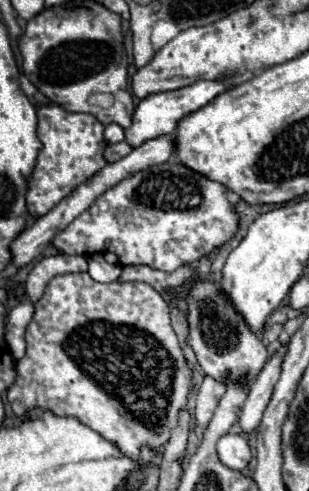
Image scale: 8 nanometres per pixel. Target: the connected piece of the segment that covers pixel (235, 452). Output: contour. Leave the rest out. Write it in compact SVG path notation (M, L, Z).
M226 434L218 440L218 456L232 470L244 470L252 458L250 444L244 436Z

